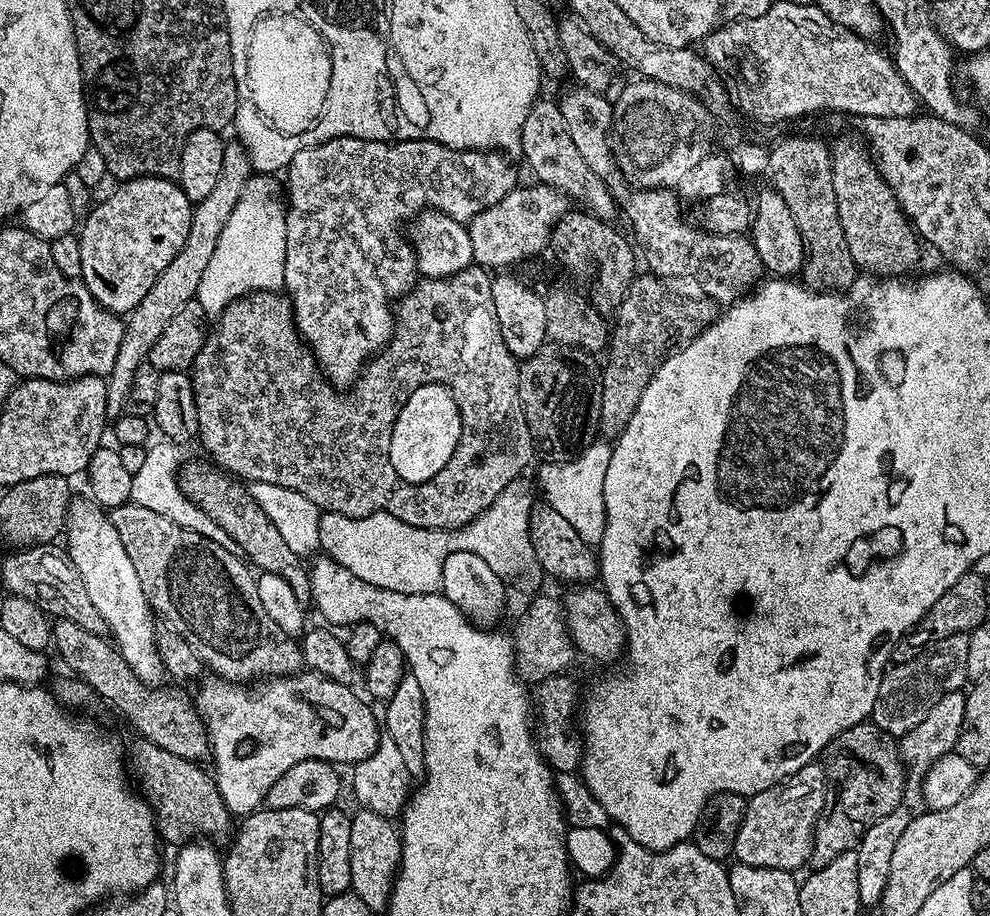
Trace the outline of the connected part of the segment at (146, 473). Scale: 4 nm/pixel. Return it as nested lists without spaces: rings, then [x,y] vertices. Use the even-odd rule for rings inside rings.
[[[171,442],[153,443],[148,448],[146,462],[142,465],[142,470],[132,476],[132,499],[131,503],[138,506],[146,506],[147,509],[154,510],[156,514],[165,515],[166,518],[172,519],[179,526],[196,531],[204,535],[211,542],[216,542],[219,546],[225,547],[226,550],[236,552],[237,547],[233,538],[222,530],[222,527],[215,524],[210,517],[203,512],[199,506],[194,505],[180,492],[178,482],[178,473],[182,468],[182,459],[180,460],[181,445]]]

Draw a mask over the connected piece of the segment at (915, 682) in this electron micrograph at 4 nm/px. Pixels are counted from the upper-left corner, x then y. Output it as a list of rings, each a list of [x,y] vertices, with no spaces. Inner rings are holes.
[[[963,632],[950,638],[942,638],[929,644],[914,658],[901,664],[892,664],[885,672],[878,686],[878,698],[874,698],[874,710],[871,723],[897,738],[905,736],[918,722],[926,718],[934,704],[945,692],[961,690],[969,683],[966,658],[970,651],[970,642]]]

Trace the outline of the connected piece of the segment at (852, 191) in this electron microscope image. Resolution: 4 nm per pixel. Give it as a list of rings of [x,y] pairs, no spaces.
[[[859,135],[840,136],[831,141],[832,153],[832,181],[834,182],[834,198],[838,202],[838,218],[842,221],[842,234],[846,234],[846,246],[850,246],[850,258],[854,258],[857,269],[868,274],[875,274],[881,278],[886,276],[903,277],[912,274],[916,263],[920,260],[921,241],[916,235],[912,221],[900,208],[894,190],[882,178],[876,168],[876,161],[868,151],[863,139]]]

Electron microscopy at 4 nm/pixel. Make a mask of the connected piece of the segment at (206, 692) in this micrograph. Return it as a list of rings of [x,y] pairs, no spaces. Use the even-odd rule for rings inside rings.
[[[311,670],[301,671],[299,674],[289,674],[286,676],[278,676],[275,678],[265,679],[263,682],[254,686],[245,686],[242,684],[233,684],[230,680],[222,680],[219,678],[211,678],[200,688],[200,693],[195,693],[194,703],[195,709],[200,713],[203,720],[205,730],[208,732],[209,746],[211,748],[211,763],[216,763],[214,767],[214,779],[218,790],[222,794],[222,800],[226,802],[228,811],[236,818],[247,818],[257,811],[264,804],[264,799],[269,790],[274,786],[274,782],[278,782],[278,778],[289,775],[293,768],[299,768],[307,765],[309,760],[327,760],[328,763],[337,766],[355,766],[366,758],[370,758],[374,754],[382,739],[382,728],[378,723],[378,716],[371,712],[358,697],[352,693],[353,689],[347,684],[339,684],[330,678],[320,676]]]

